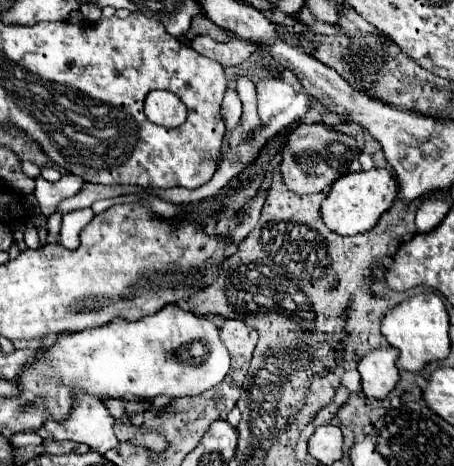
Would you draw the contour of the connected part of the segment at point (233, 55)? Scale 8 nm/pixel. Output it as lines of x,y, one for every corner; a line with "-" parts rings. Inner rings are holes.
196,37
192,41
192,49
198,53
204,53
204,57
210,57
224,67
234,67
234,65
240,65
244,59
248,59
258,49
258,45
238,37
234,37
228,43
218,43
210,37

